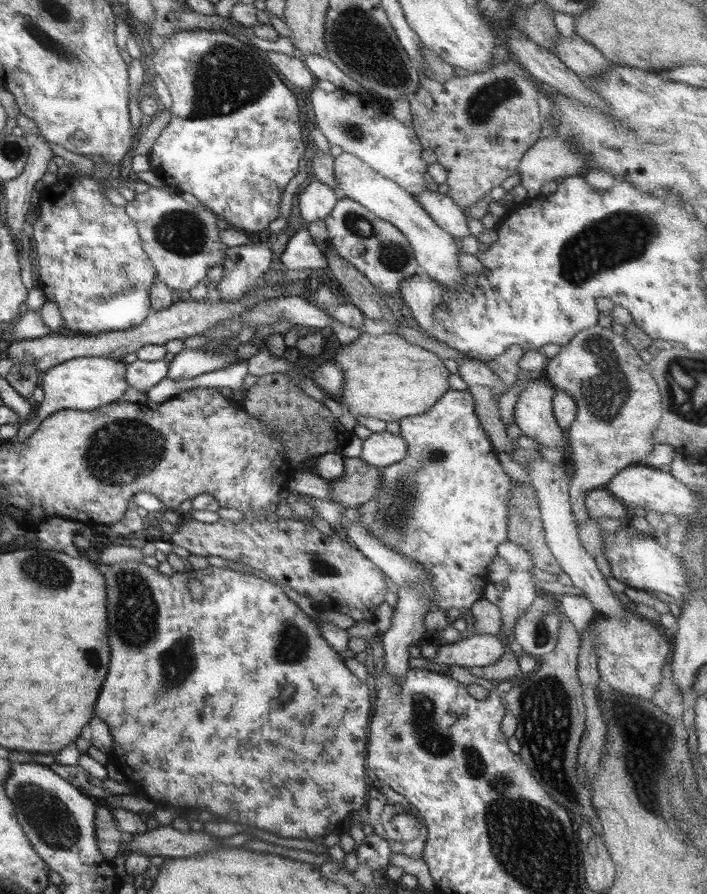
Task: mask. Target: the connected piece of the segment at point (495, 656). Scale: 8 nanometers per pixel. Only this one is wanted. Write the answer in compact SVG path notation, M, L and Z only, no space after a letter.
M478 634L454 643L443 642L433 658L426 658L436 664L472 667L496 664L505 652L508 642L499 635Z

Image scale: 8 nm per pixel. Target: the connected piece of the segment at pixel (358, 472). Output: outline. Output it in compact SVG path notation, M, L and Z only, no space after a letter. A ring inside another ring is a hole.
M344 457L344 476L332 482L332 502L340 503L344 508L352 508L353 506L360 506L366 504L368 500L372 500L376 494L381 492L381 485L383 484L381 468L374 467L360 457Z

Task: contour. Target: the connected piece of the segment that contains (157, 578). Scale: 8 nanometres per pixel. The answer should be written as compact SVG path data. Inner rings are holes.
M122 562L108 565L106 572L104 572L104 578L106 578L106 594L108 594L108 600L106 600L106 610L108 610L108 638L110 638L110 668L108 668L108 676L102 684L102 690L100 690L100 696L98 696L98 702L94 706L96 710L96 716L100 720L104 721L108 725L109 731L114 738L114 750L112 750L110 756L116 755L116 758L120 760L120 764L124 766L118 766L120 772L125 776L128 781L131 781L137 790L144 790L141 794L143 796L154 796L154 800L162 800L162 802L168 802L170 806L190 806L190 808L200 808L200 810L206 810L206 812L212 812L212 814L218 814L226 820L232 820L232 822L240 822L240 824L246 824L246 826L254 826L254 828L266 828L268 832L280 832L278 836L284 836L284 838L300 838L319 841L332 833L339 833L341 826L349 814L355 811L363 812L365 804L367 803L367 789L368 789L368 777L366 775L366 756L367 756L367 741L369 740L369 728L370 717L370 688L367 684L360 681L354 674L346 667L344 658L339 652L336 652L322 636L319 629L319 623L310 617L310 615L304 613L300 606L296 602L292 601L276 584L271 581L264 580L252 573L240 572L232 570L228 567L216 567L209 565L206 570L192 569L191 571L173 572L172 576L162 575L154 567L146 565L145 562ZM192 578L198 578L200 580L206 580L206 598L202 600L194 600L190 598L190 592L186 588L188 580Z

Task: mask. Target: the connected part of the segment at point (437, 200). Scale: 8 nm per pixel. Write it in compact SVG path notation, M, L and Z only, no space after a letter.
M434 187L417 195L416 200L428 212L428 215L445 232L456 240L471 236L467 214L448 196L438 192Z

